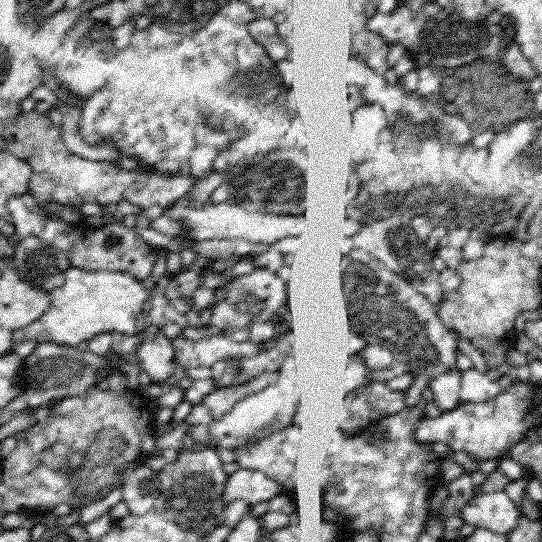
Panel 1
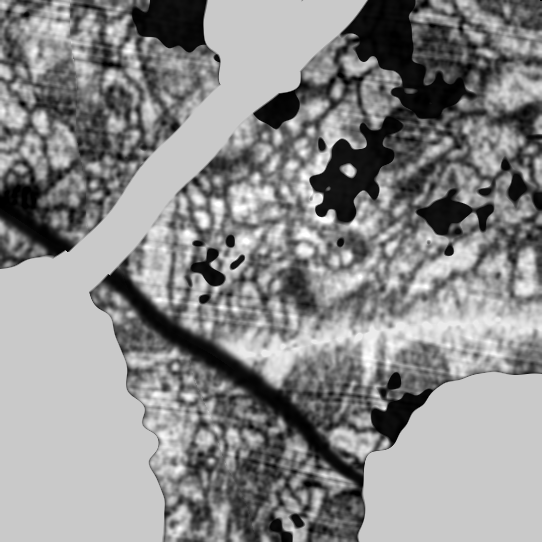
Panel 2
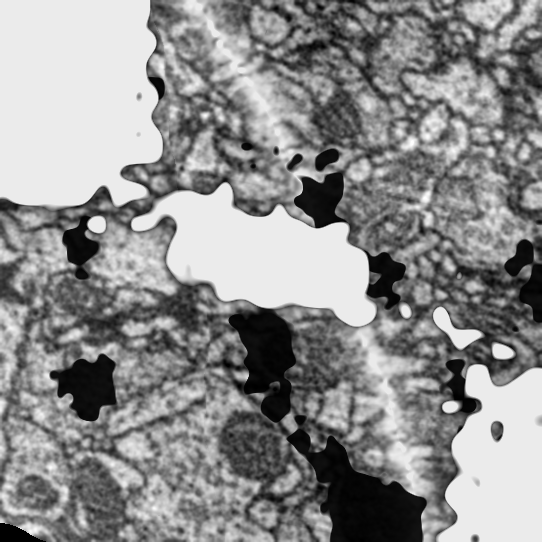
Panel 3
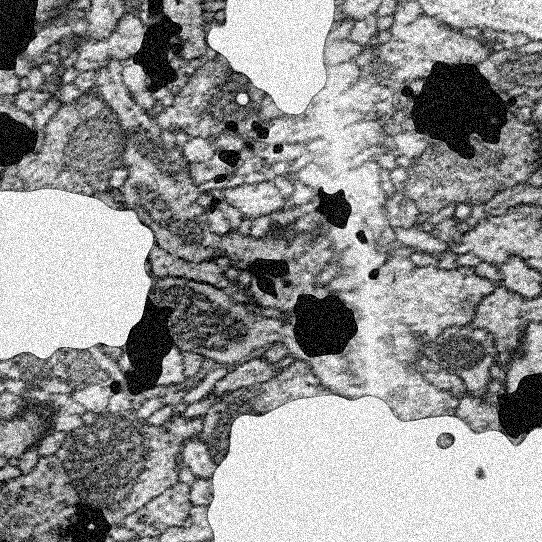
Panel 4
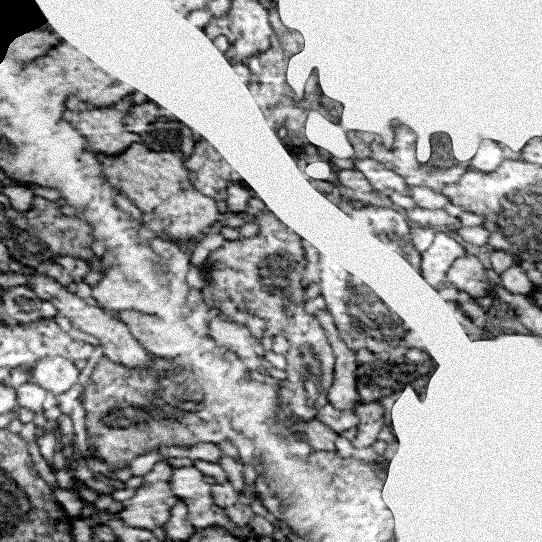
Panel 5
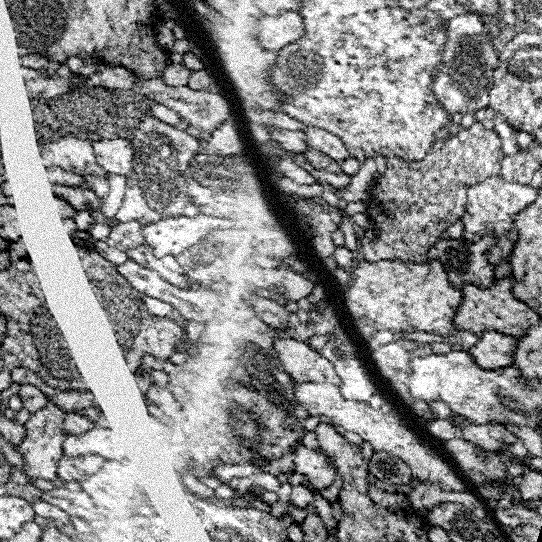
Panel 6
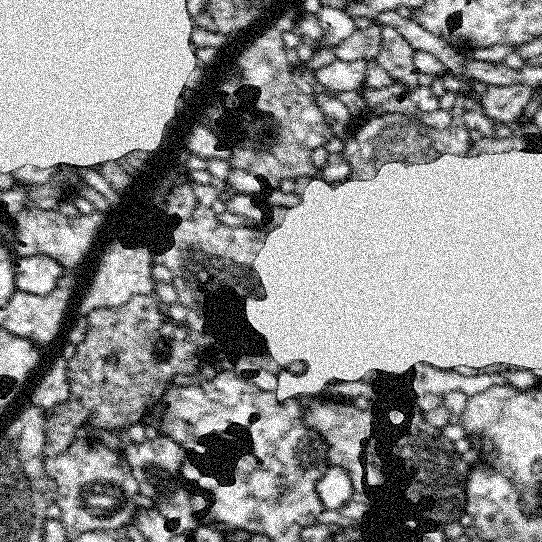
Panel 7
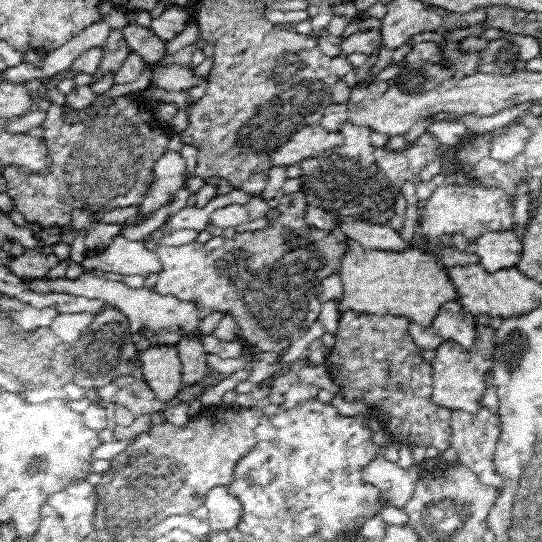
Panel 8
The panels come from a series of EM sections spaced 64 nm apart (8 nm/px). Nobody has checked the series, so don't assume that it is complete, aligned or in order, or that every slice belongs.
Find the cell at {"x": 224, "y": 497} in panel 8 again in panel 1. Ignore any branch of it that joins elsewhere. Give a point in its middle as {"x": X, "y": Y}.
{"x": 429, "y": 147}

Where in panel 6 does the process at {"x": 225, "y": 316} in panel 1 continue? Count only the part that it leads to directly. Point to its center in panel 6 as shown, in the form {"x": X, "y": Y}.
{"x": 295, "y": 288}

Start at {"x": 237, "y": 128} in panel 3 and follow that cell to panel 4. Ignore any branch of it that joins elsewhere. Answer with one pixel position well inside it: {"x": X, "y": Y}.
{"x": 365, "y": 155}

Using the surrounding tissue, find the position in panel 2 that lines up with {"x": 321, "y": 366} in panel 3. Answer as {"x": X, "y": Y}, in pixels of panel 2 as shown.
{"x": 321, "y": 410}

